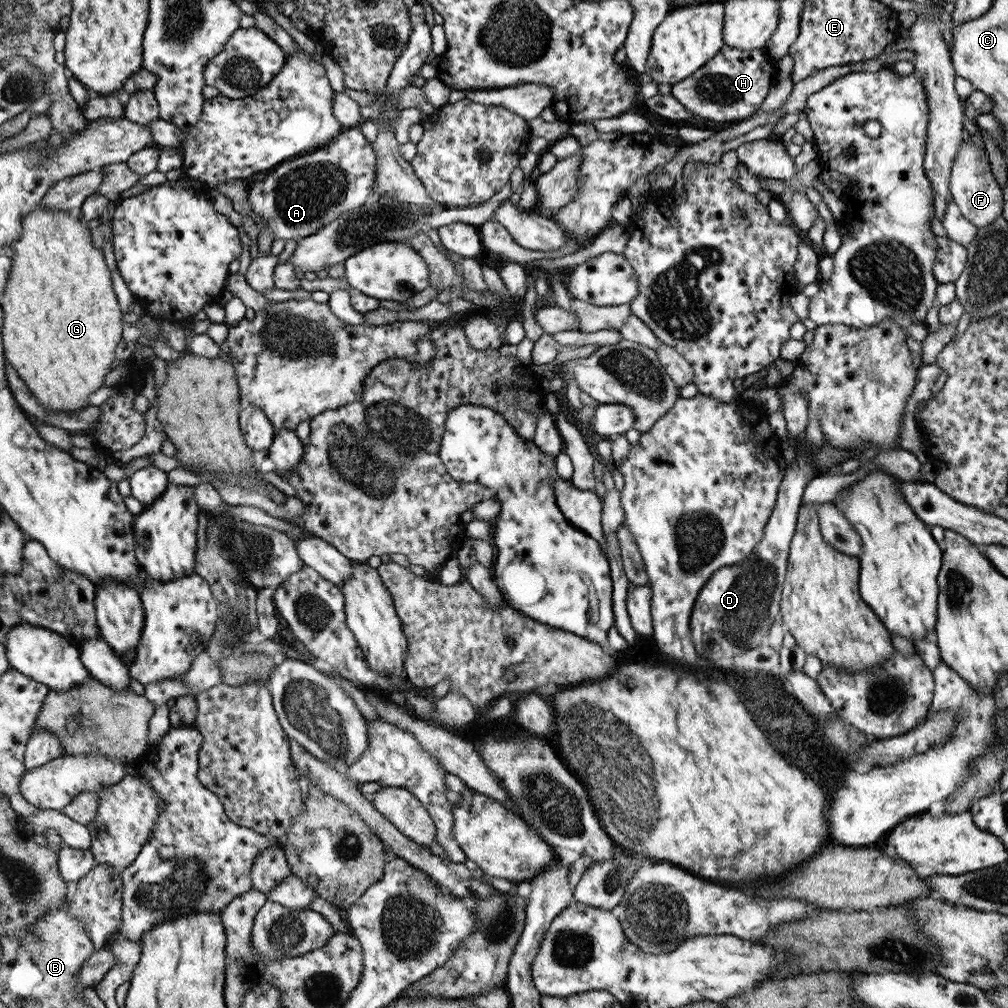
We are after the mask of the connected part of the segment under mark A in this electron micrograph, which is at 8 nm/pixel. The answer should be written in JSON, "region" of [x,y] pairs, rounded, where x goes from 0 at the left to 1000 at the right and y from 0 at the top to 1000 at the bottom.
{"region":[[[353,124],[340,127],[339,133],[325,144],[268,169],[260,180],[251,180],[246,198],[250,210],[261,215],[264,227],[273,237],[297,238],[313,232],[343,210],[371,200],[373,182],[374,150]]]}

